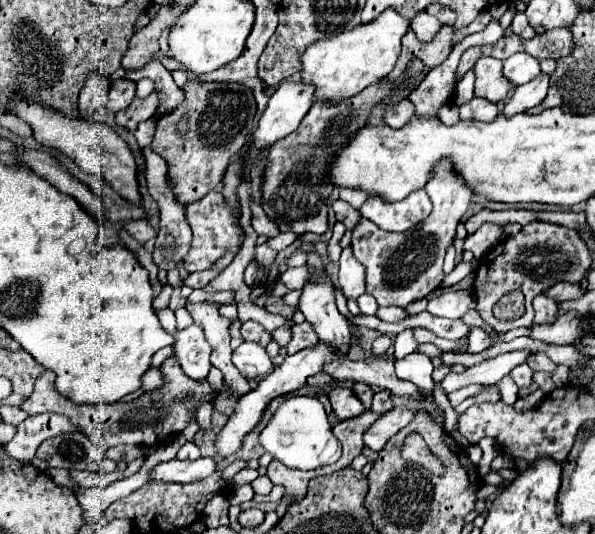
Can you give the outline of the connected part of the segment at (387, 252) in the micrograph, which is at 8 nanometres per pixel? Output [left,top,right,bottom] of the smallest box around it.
[352,161,472,307]

